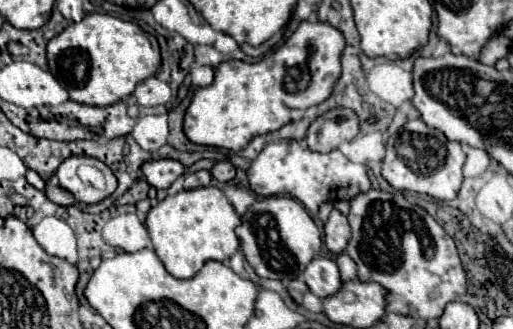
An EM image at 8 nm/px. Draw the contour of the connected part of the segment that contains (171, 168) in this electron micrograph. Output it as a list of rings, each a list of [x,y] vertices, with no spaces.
[[[151,160],[143,164],[141,172],[145,174],[151,186],[155,186],[157,190],[159,188],[167,190],[179,176],[185,174],[185,166],[177,160]]]

